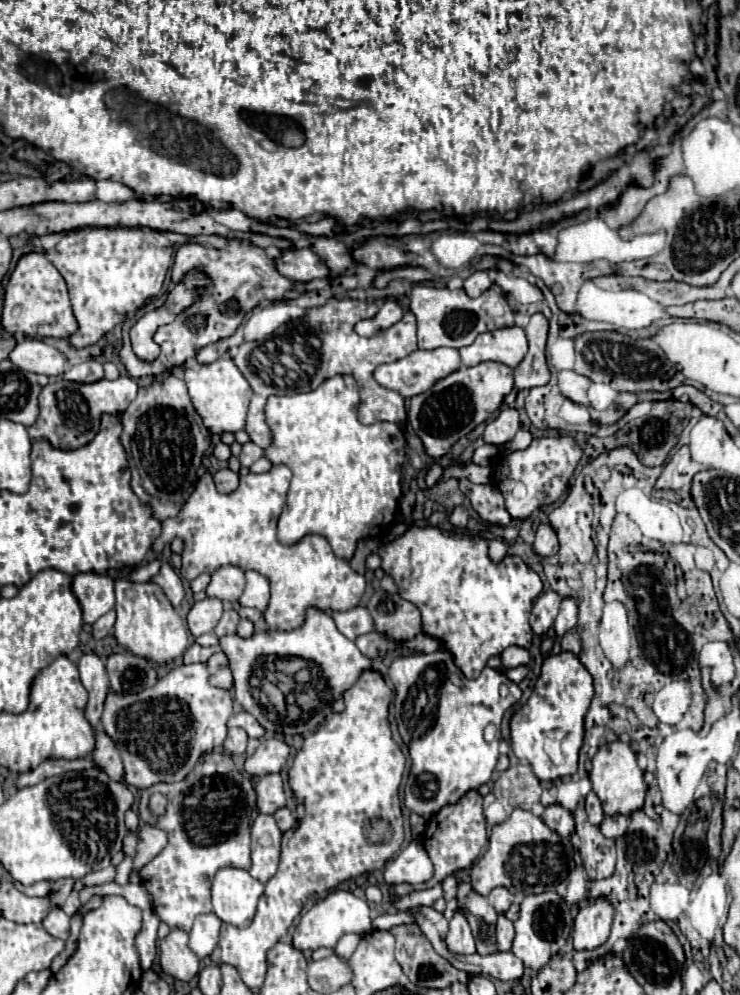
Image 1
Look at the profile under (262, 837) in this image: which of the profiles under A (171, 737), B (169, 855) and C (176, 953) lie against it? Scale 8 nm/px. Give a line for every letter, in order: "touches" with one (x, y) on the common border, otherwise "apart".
A: apart
B: touches (250, 830)
C: apart

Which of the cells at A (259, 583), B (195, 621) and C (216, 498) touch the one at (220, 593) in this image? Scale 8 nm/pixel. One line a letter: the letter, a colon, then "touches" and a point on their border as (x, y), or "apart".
A: touches (243, 589)
B: touches (216, 598)
C: touches (229, 564)

